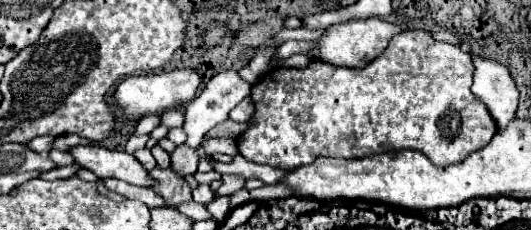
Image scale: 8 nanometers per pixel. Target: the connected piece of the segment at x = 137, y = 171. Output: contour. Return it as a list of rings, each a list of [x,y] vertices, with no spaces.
[[[76,145],[76,147],[70,147],[68,153],[74,157],[74,161],[80,167],[90,169],[100,179],[116,177],[140,187],[152,185],[150,175],[140,165],[140,161],[124,151],[110,151],[100,145]]]

